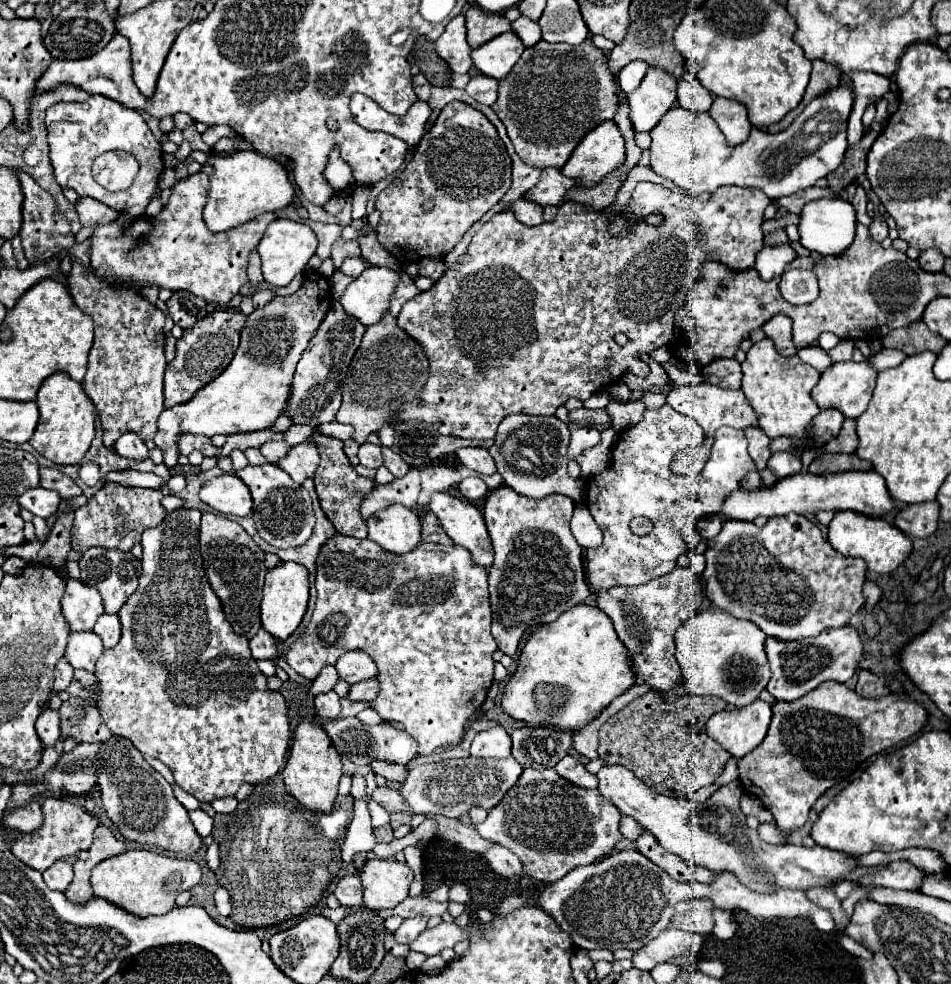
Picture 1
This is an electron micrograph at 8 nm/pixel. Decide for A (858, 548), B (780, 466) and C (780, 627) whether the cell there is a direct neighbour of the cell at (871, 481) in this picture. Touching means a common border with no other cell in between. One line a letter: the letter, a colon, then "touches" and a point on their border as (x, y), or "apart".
A: touches (859, 512)
B: touches (789, 475)
C: touches (786, 514)

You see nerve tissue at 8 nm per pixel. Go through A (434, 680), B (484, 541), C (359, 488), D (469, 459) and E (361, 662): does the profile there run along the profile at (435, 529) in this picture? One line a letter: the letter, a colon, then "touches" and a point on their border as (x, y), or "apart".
A: touches (436, 543)
B: touches (441, 525)
C: apart
D: apart
E: apart

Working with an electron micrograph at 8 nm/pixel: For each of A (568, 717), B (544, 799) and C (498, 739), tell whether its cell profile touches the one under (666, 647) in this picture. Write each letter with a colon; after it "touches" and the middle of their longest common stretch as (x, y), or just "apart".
A: touches (619, 638)
B: apart
C: apart

